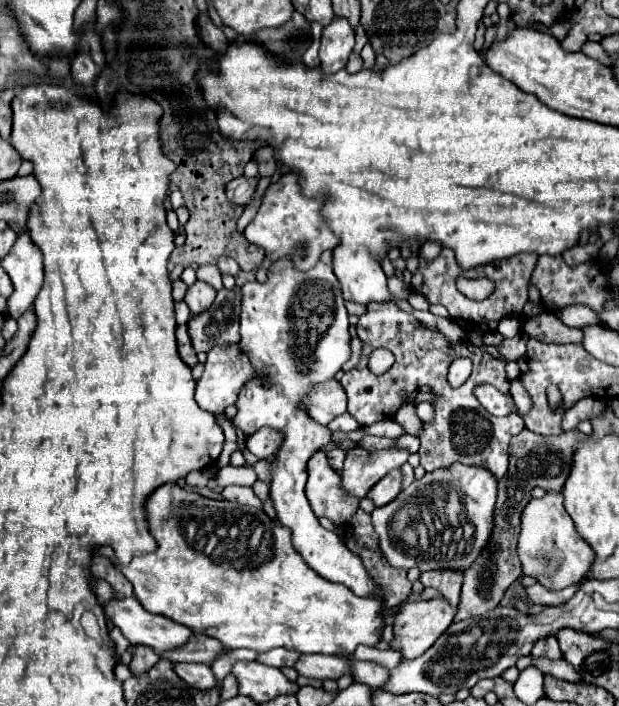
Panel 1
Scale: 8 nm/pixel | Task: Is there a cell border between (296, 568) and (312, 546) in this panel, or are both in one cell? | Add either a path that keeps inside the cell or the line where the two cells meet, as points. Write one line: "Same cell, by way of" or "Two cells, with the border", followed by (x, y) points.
Two cells, with the border (276, 521), (279, 521), (281, 526), (291, 530), (292, 543), (295, 550), (313, 570), (316, 570), (323, 578), (331, 582), (345, 584), (350, 588)

